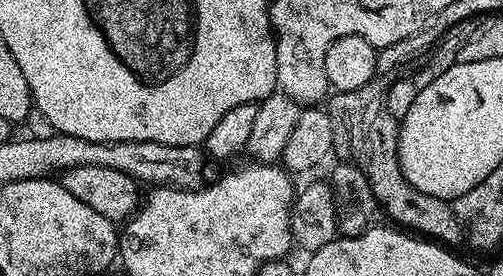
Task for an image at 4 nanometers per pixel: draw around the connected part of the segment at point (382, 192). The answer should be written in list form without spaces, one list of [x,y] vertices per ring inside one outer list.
[[[370,84],[358,91],[333,92],[327,98],[326,108],[335,144],[339,148],[341,145],[352,156],[349,157],[351,164],[358,166],[370,178],[372,190],[380,201],[381,210],[387,218],[389,216],[394,220],[391,222],[439,244],[454,247],[458,229],[453,223],[452,211],[438,203],[437,197],[418,191],[418,187],[410,187],[410,183],[402,175],[402,167],[396,154],[397,122],[392,119],[368,121],[371,117],[389,116],[385,94],[376,88],[375,84]]]

